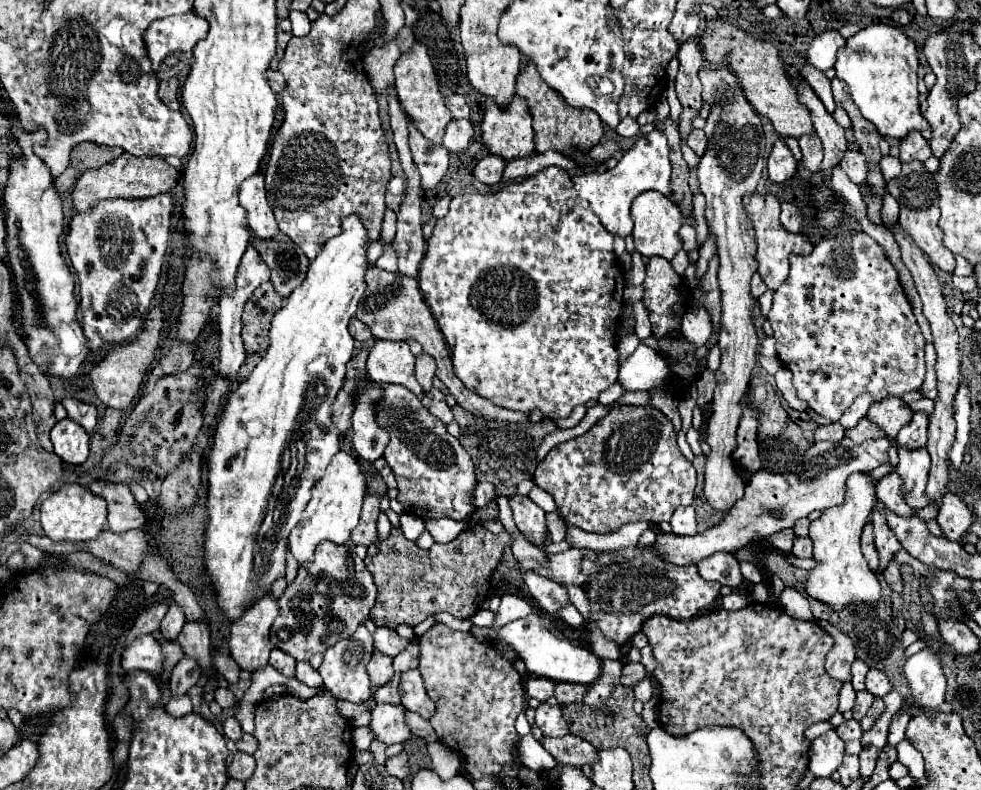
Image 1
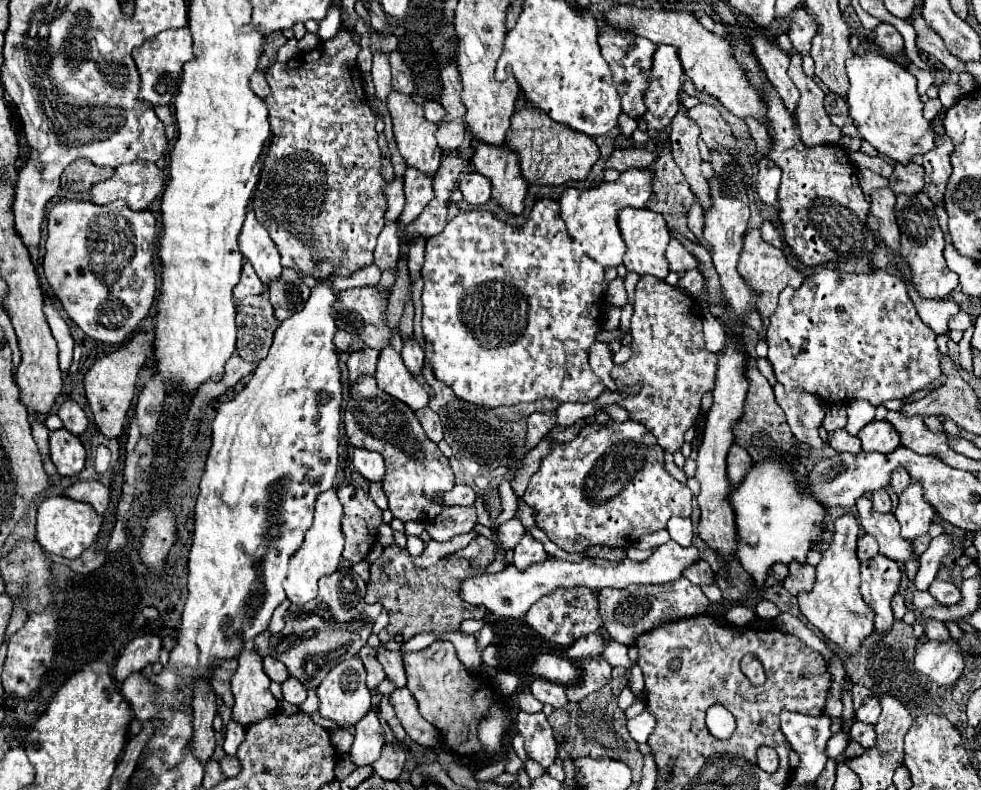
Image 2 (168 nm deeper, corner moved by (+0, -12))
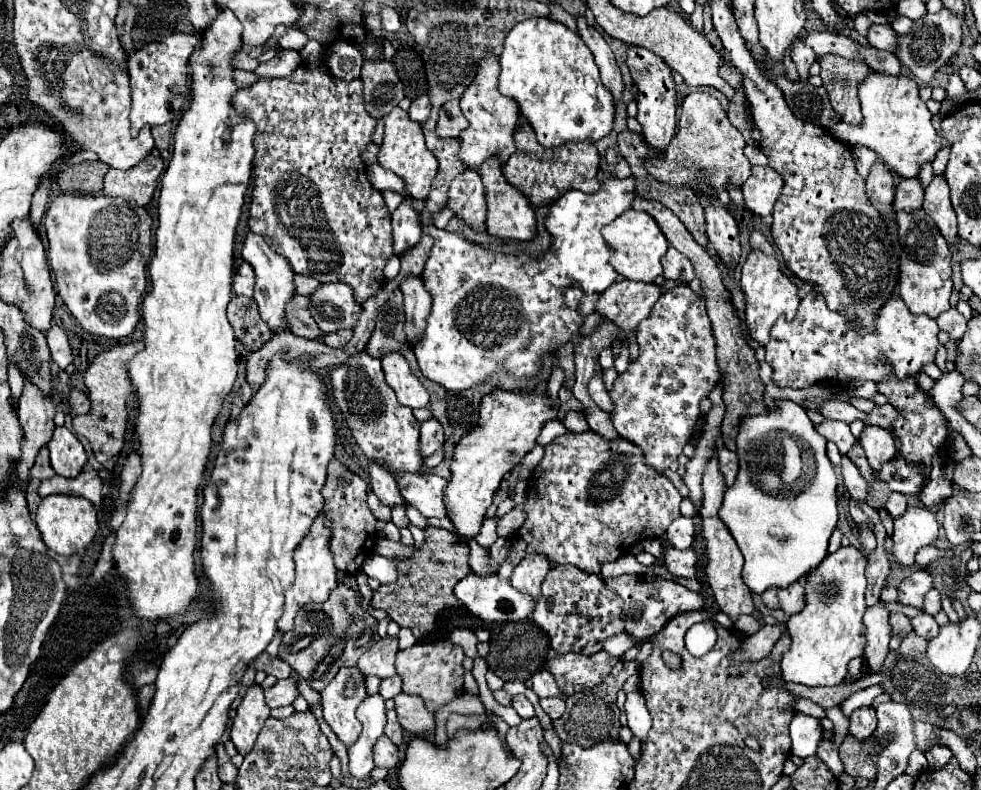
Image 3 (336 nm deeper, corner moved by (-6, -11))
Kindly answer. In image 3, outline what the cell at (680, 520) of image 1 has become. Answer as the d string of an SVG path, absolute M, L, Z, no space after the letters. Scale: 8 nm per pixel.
M679 517L675 519L667 529L667 541L675 549L689 549L695 537L695 525L691 517Z

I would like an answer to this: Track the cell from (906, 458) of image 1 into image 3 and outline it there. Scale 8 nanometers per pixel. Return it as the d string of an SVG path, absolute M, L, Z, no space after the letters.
M907 507L903 517L895 519L895 561L901 565L911 565L915 561L915 553L923 545L931 545L937 539L939 525L935 513L927 507Z

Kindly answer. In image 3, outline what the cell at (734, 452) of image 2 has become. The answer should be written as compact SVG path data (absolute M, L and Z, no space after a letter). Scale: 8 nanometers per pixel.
M721 447L717 451L719 455L719 467L721 467L721 473L725 475L725 483L731 485L737 477L737 471L739 471L739 457L735 451L729 451L727 447Z

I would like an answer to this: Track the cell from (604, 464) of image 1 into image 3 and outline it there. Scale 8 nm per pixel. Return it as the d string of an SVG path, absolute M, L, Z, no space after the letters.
M591 431L579 435L559 435L549 445L545 445L545 457L533 469L527 481L527 519L523 527L511 537L509 561L517 565L525 553L543 553L549 557L549 561L559 565L577 565L587 573L599 573L599 567L605 561L613 561L625 555L631 545L653 537L659 539L667 531L669 523L681 517L681 501L683 497L671 479L655 473L655 469L643 461L643 453L631 445L631 441L623 441L623 437L607 441Z

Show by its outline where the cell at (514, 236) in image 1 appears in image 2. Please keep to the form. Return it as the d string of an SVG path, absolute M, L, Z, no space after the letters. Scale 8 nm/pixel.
M539 200L535 208L531 210L529 220L523 228L511 228L505 222L497 220L491 212L483 210L471 210L457 214L441 234L433 236L425 244L425 264L421 270L421 278L425 282L423 286L423 336L425 336L425 362L433 368L433 374L437 380L445 382L455 396L461 400L497 408L497 406L513 406L521 402L535 402L539 398L553 398L559 402L591 402L603 392L601 380L593 374L589 366L589 346L595 342L595 334L601 330L601 312L603 312L603 300L605 300L605 276L603 266L597 266L589 256L585 256L585 246L577 240L571 240L569 234L565 234L565 224L559 216L559 204L555 200Z

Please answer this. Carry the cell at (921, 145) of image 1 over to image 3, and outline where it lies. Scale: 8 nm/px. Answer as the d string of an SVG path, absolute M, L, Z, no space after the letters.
M901 179L895 193L895 209L897 211L915 211L923 205L923 185L915 179Z

